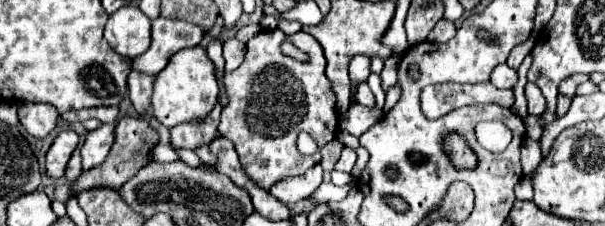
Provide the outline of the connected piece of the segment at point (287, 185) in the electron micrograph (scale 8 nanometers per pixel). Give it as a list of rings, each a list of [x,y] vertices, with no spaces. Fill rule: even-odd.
[[[314,165],[302,177],[286,177],[286,179],[274,183],[270,187],[270,193],[276,199],[282,199],[282,203],[290,205],[290,203],[310,197],[320,187],[320,183],[322,183],[322,167]]]

